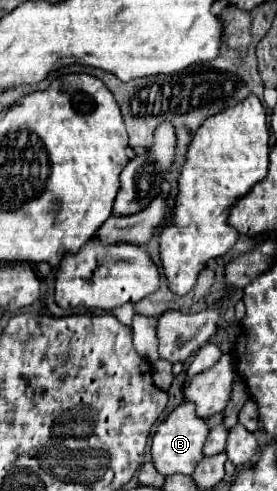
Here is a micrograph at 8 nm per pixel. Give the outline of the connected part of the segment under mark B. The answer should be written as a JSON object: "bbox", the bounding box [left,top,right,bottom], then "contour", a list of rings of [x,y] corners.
{"bbox":[152,401,208,475],"contour":[[[190,401],[178,405],[156,429],[156,435],[152,439],[152,461],[158,469],[158,473],[162,475],[190,475],[196,465],[204,459],[204,443],[208,439],[208,423],[206,419],[196,415],[196,405],[192,405]]]}

